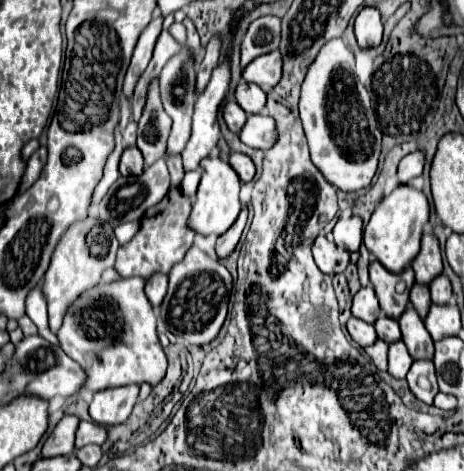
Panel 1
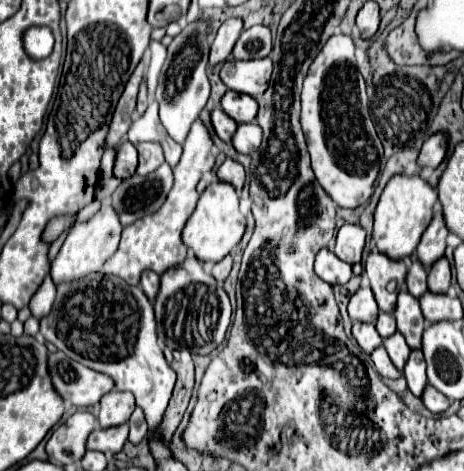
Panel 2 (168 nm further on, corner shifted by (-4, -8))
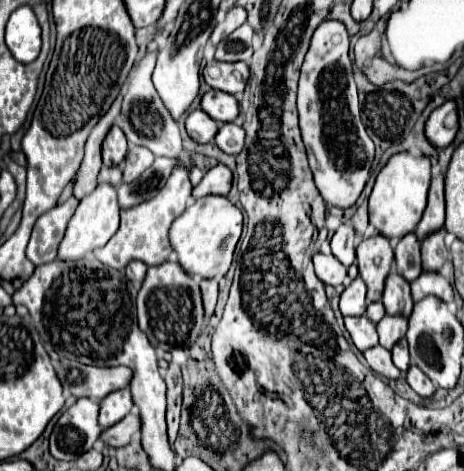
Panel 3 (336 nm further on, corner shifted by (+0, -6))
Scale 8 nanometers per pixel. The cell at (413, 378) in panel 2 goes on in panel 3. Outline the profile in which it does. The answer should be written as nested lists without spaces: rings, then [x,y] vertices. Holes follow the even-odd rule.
[[[406,338],[396,342],[390,352],[392,352],[392,362],[396,364],[396,368],[406,372],[406,366],[410,366],[410,354],[408,354],[408,342],[406,342]]]

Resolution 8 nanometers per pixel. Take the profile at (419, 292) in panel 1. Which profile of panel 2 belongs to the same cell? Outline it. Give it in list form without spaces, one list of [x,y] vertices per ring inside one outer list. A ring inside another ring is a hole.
[[[412,256],[412,266],[408,270],[408,276],[406,276],[406,284],[408,284],[408,292],[414,296],[414,298],[420,298],[428,292],[428,286],[426,286],[426,268],[418,262],[416,256]]]

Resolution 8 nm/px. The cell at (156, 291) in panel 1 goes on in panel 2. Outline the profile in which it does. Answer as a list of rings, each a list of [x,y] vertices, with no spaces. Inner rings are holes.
[[[144,272],[142,274],[142,290],[148,296],[148,300],[156,300],[160,290],[160,276],[156,272]]]

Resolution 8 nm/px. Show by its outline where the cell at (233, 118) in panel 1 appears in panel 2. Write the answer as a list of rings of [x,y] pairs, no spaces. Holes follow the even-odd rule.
[[[220,106],[212,110],[212,124],[214,124],[216,134],[218,134],[224,142],[232,142],[232,136],[234,136],[234,132],[236,132],[238,124],[236,124]]]

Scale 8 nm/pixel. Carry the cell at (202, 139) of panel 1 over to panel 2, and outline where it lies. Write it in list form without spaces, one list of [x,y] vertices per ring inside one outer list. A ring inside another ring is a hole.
[[[198,118],[192,124],[192,130],[186,138],[182,158],[178,166],[174,168],[174,186],[162,204],[162,208],[150,216],[144,216],[142,220],[126,226],[122,230],[122,240],[118,246],[118,252],[104,264],[104,272],[112,276],[120,276],[126,280],[130,286],[140,286],[140,276],[146,270],[152,270],[156,274],[164,274],[168,268],[182,264],[186,258],[186,244],[182,242],[182,230],[192,216],[196,202],[198,202],[198,192],[196,184],[200,182],[204,172],[210,172],[214,168],[214,142],[210,136],[210,130],[204,126],[204,122]]]

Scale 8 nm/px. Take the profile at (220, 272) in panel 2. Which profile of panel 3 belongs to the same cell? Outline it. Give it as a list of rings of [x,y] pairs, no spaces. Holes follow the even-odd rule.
[[[202,280],[200,290],[202,290],[202,304],[204,304],[204,318],[208,320],[214,312],[214,306],[216,306],[218,282],[216,280]]]

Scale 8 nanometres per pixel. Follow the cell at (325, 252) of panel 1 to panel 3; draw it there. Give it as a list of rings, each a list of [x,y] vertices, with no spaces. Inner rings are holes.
[[[316,254],[314,256],[316,276],[330,286],[340,286],[346,282],[346,268],[332,254]]]

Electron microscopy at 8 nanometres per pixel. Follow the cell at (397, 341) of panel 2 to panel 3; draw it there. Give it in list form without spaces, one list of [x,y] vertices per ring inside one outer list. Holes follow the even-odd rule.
[[[384,316],[378,324],[378,336],[380,336],[380,344],[384,348],[390,350],[390,346],[394,346],[394,342],[398,342],[398,338],[404,338],[406,330],[408,330],[408,318],[406,316]]]

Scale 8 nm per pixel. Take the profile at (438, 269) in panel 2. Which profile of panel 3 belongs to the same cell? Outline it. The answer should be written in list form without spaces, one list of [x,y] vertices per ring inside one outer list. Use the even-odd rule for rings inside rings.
[[[440,228],[422,240],[422,268],[424,270],[438,272],[442,268],[442,264],[446,262],[448,250],[444,246],[444,234],[446,234],[446,230]]]

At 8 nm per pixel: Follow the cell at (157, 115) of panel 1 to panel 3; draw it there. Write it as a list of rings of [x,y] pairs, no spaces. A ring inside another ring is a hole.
[[[136,146],[126,154],[124,160],[124,182],[134,182],[142,176],[142,172],[154,162],[154,154],[144,146]]]

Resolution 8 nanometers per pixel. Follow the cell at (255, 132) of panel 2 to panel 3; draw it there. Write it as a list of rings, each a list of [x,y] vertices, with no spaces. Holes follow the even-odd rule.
[[[236,122],[220,124],[214,142],[216,142],[216,146],[222,152],[236,156],[242,150],[242,146],[244,146],[244,130]]]

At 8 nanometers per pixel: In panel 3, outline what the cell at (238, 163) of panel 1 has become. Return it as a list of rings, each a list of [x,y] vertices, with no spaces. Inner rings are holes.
[[[218,164],[204,174],[198,186],[192,188],[192,196],[194,198],[204,198],[208,194],[226,196],[230,192],[230,186],[232,186],[232,172],[224,164]]]

